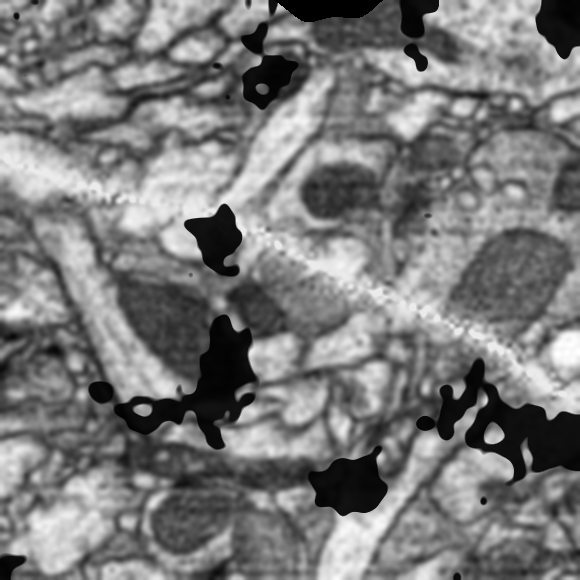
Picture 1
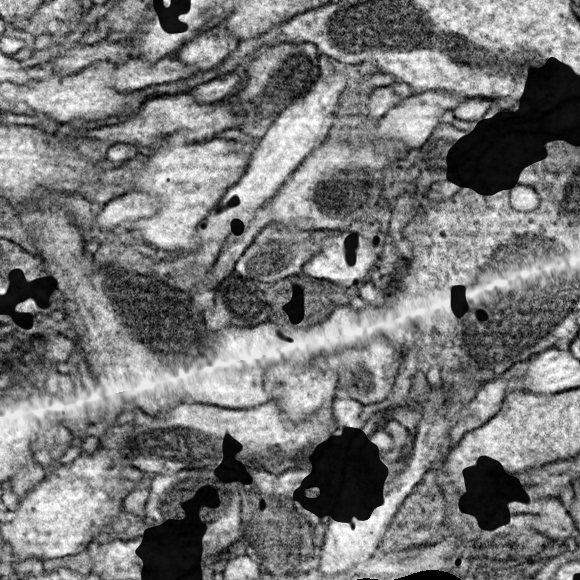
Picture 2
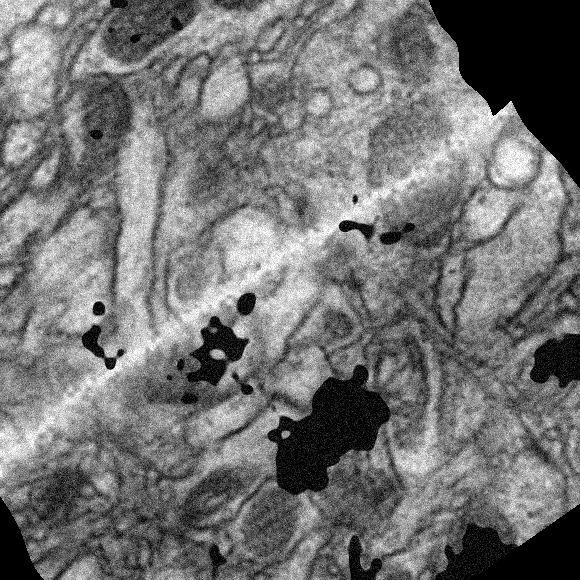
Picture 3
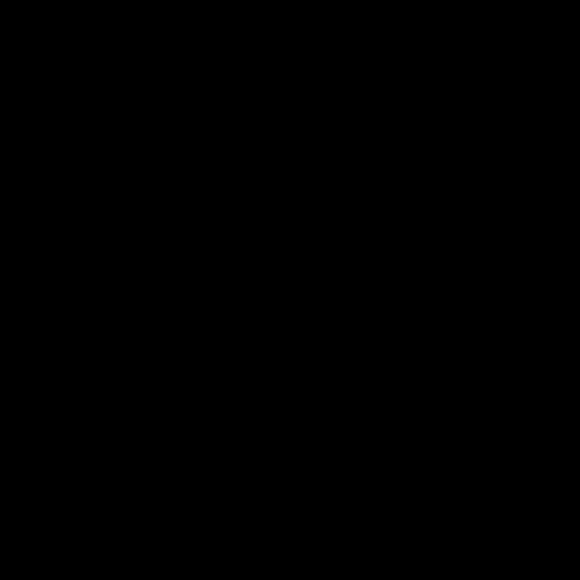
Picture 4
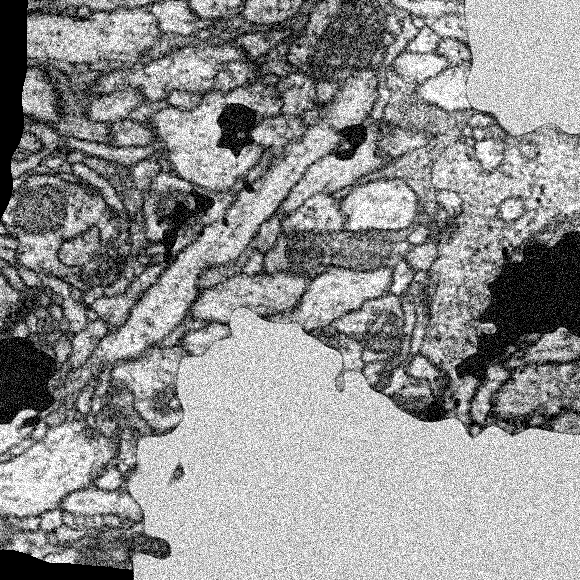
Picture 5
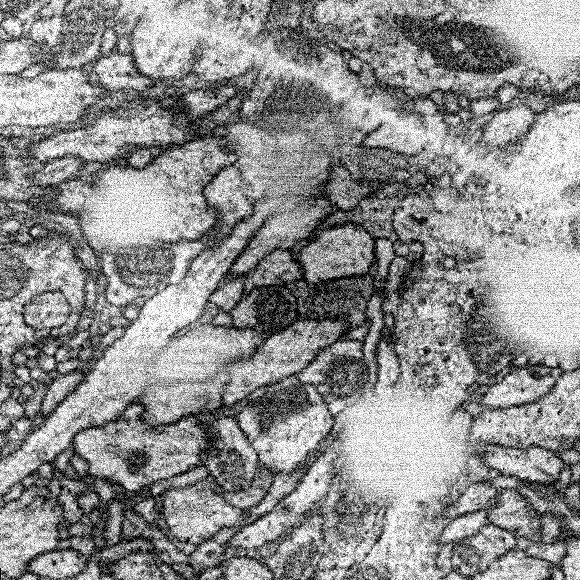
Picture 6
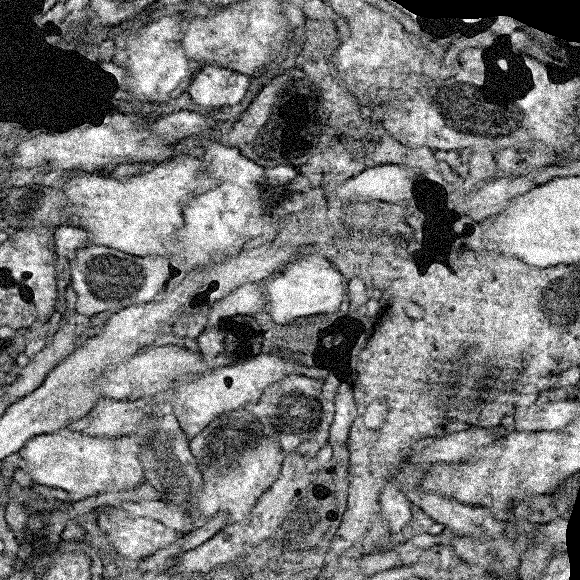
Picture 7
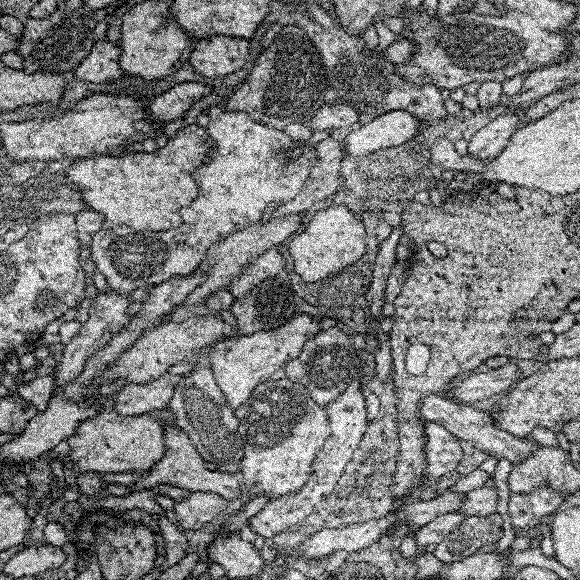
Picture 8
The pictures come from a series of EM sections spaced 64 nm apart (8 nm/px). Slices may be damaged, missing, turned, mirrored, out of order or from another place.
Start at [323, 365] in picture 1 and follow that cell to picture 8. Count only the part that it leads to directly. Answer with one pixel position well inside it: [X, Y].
[239, 364]

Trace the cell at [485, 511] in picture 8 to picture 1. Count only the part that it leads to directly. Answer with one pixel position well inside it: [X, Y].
[556, 539]

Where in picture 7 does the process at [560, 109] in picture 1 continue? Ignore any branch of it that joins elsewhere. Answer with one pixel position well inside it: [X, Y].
[490, 200]

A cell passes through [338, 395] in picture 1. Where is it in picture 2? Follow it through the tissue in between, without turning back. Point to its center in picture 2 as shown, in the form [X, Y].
[346, 413]

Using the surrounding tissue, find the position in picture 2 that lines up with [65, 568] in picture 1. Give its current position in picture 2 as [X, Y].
[70, 549]

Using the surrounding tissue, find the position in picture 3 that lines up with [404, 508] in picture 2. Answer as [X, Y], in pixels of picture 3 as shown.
[446, 406]

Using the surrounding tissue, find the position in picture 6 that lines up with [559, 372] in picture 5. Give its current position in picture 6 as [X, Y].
[529, 413]

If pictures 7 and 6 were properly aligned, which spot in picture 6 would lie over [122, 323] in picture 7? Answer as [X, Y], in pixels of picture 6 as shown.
[156, 309]

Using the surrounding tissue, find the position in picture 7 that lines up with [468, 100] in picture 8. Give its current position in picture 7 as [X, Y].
[458, 163]

